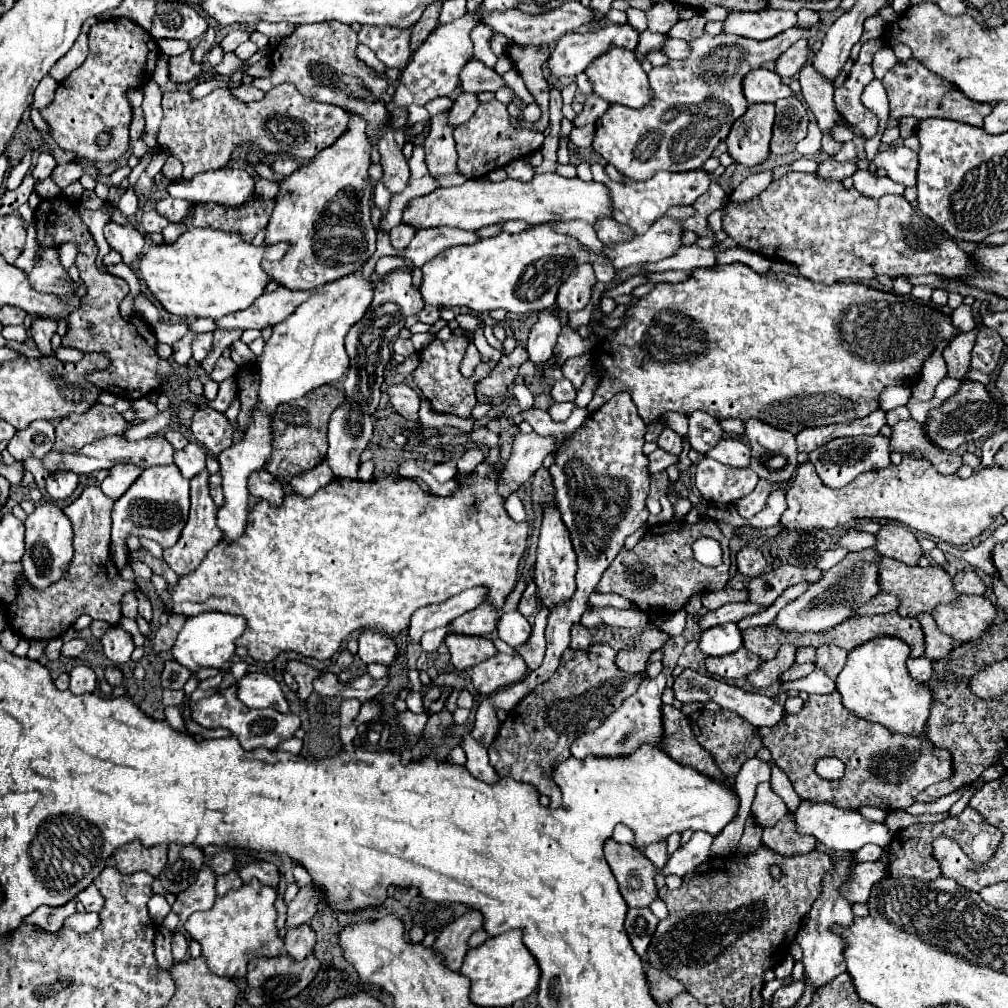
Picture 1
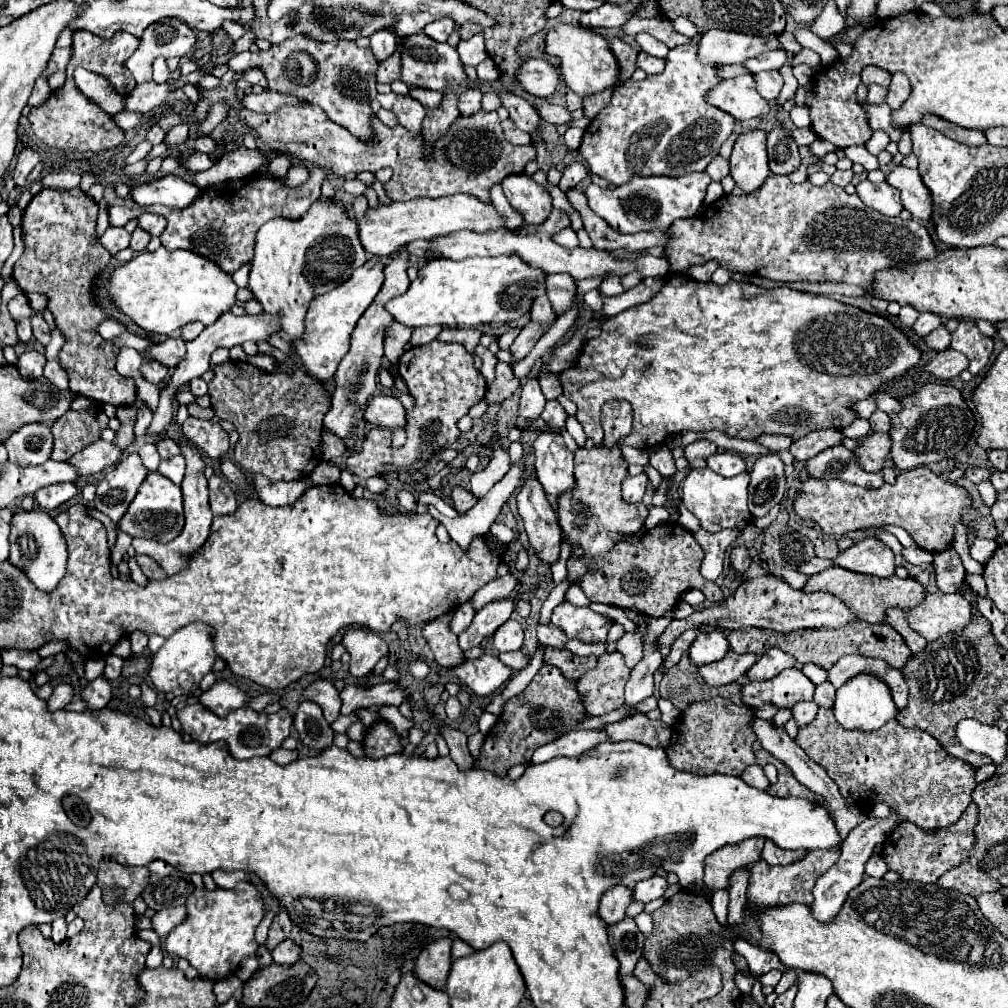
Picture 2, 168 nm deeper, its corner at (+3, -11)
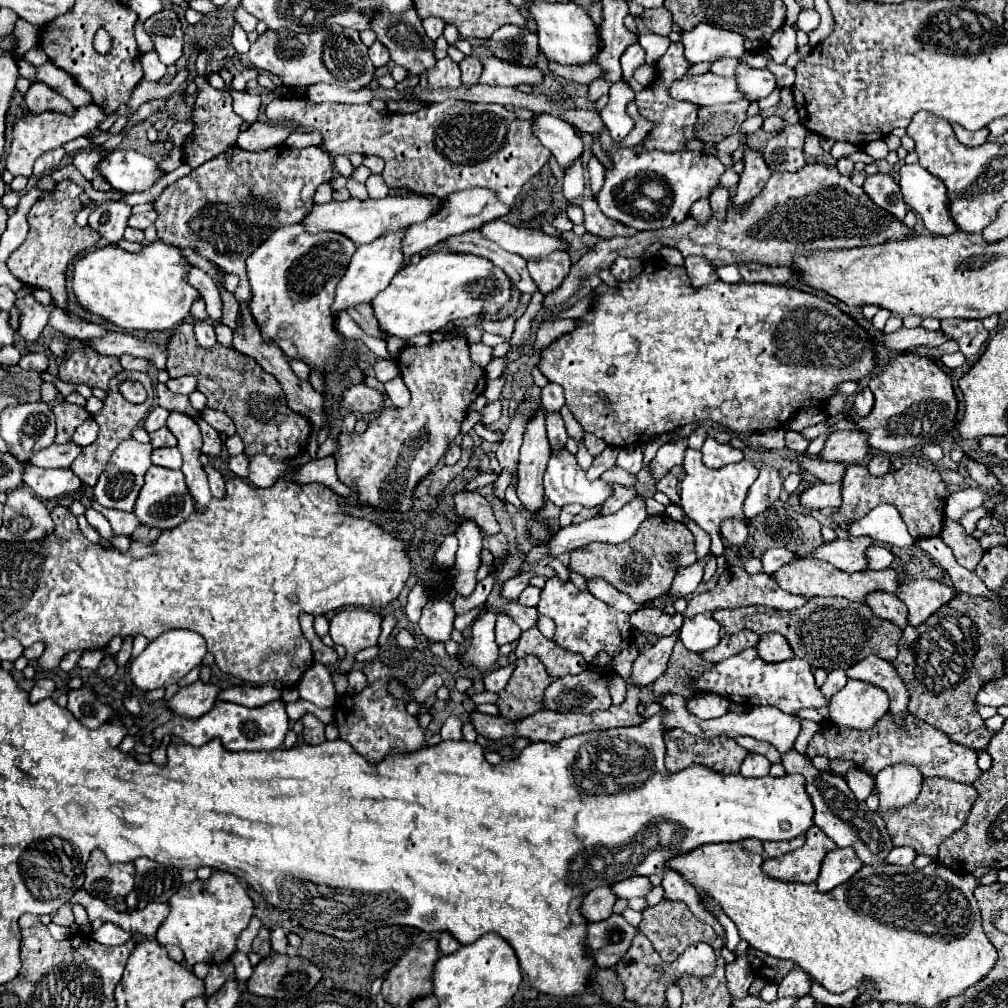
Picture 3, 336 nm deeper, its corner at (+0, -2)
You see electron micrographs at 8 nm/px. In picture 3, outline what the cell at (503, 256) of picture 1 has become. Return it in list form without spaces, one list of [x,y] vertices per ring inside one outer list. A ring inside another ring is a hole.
[[[432,252],[422,256],[418,264],[400,270],[390,286],[382,290],[372,308],[380,328],[396,338],[410,338],[420,332],[440,332],[450,322],[480,314],[496,314],[510,302],[512,280],[490,260],[464,252]]]

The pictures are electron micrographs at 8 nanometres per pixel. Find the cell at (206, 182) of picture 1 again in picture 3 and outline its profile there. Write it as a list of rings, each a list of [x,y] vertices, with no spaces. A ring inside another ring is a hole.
[[[120,148],[102,160],[98,170],[112,188],[120,192],[146,192],[166,176],[166,172],[158,168],[156,160],[140,152]]]

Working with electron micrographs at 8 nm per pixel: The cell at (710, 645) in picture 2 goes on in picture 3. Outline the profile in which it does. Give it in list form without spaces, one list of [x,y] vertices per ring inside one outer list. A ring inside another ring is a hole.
[[[700,614],[700,616],[694,616],[694,618],[684,618],[684,626],[680,628],[680,640],[682,644],[690,650],[690,652],[706,652],[714,646],[718,646],[720,642],[720,624],[710,616],[710,614]]]

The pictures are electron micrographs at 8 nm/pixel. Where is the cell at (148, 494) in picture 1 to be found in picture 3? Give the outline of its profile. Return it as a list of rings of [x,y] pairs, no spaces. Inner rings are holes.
[[[150,466],[146,472],[146,482],[140,490],[140,496],[134,506],[134,514],[140,520],[140,524],[158,528],[158,530],[170,530],[180,526],[192,512],[192,496],[188,494],[184,474],[180,470],[170,470],[170,468],[160,468],[160,466]]]

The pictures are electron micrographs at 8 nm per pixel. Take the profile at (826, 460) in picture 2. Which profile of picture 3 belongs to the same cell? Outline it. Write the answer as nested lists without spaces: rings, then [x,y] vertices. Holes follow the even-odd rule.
[[[876,454],[870,464],[868,464],[868,470],[872,476],[882,476],[890,470],[890,458],[888,456],[882,456],[882,454]]]

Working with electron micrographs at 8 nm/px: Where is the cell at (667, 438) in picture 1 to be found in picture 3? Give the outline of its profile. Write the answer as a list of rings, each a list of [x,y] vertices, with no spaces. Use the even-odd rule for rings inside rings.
[[[668,442],[664,446],[660,446],[660,450],[656,452],[654,460],[652,460],[652,478],[658,480],[664,474],[668,474],[670,468],[684,464],[684,452],[686,452],[688,444],[686,442]]]

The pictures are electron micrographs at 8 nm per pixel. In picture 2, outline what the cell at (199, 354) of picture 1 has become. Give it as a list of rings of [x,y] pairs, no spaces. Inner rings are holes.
[[[169,337],[167,341],[163,341],[159,345],[151,345],[147,351],[141,351],[139,355],[143,359],[149,357],[149,359],[173,369],[179,363],[179,359],[183,359],[183,355],[185,355],[185,343],[183,343],[183,339]]]

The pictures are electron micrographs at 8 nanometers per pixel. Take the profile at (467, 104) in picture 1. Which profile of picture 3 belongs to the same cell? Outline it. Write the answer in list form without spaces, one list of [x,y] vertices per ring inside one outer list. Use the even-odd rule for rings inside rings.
[[[466,56],[460,62],[460,70],[462,70],[462,84],[466,88],[472,88],[478,84],[478,78],[482,74],[482,64],[474,56]]]

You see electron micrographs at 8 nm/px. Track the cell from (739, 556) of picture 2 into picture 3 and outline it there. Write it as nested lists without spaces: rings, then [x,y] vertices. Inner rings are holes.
[[[726,520],[722,522],[722,538],[728,544],[744,546],[748,540],[748,526],[742,520]]]

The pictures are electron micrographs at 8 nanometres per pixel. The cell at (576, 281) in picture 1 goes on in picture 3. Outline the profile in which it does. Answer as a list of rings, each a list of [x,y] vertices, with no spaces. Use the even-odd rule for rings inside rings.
[[[554,252],[546,258],[540,258],[538,262],[528,262],[530,276],[534,278],[542,294],[556,290],[570,272],[570,266],[572,262],[566,252]]]

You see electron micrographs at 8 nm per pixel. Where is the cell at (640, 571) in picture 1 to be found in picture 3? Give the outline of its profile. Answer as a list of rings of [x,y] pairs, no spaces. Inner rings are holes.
[[[662,514],[662,516],[648,516],[642,522],[640,530],[622,544],[594,542],[594,544],[574,550],[570,554],[568,568],[572,572],[578,572],[586,580],[602,578],[614,588],[630,594],[632,600],[636,602],[650,602],[668,592],[678,568],[686,566],[686,556],[688,556],[688,562],[694,562],[690,536],[686,542],[686,526]],[[668,554],[674,554],[674,560],[668,560]]]

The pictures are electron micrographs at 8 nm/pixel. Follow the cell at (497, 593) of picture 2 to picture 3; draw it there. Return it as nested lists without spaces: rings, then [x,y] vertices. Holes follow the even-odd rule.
[[[638,496],[634,498],[632,502],[628,502],[622,510],[618,510],[616,514],[610,514],[610,516],[594,516],[590,520],[584,520],[580,524],[570,524],[566,528],[560,528],[548,542],[542,542],[538,546],[534,546],[526,558],[524,558],[524,564],[526,566],[532,566],[536,562],[540,562],[542,558],[546,556],[560,556],[564,552],[572,552],[580,546],[586,546],[586,544],[592,544],[592,542],[608,542],[608,544],[620,544],[620,542],[626,542],[630,536],[636,534],[636,530],[640,528],[640,524],[648,518],[646,514],[646,506],[644,506],[644,498]]]

